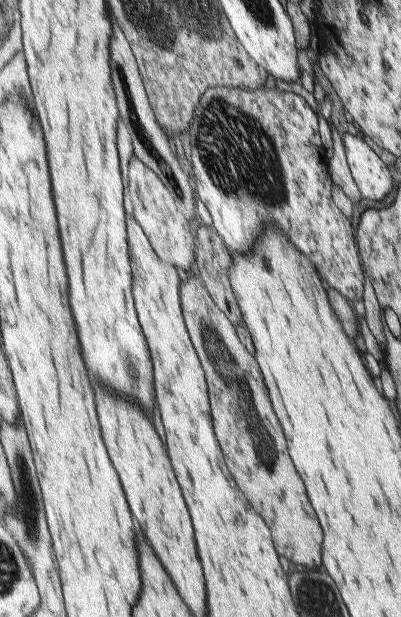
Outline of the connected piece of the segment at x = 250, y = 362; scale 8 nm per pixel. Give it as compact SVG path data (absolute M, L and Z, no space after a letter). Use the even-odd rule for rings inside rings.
M193 271L185 274L179 284L179 300L191 345L195 350L199 348L200 360L204 361L201 366L209 394L211 424L217 444L223 448L223 460L227 460L229 474L235 476L237 484L241 482L239 490L251 500L255 512L263 516L275 552L299 566L319 566L321 528L305 496L303 482L287 456L285 440L267 400L267 389L255 354L249 354L241 346L231 322L211 301Z

